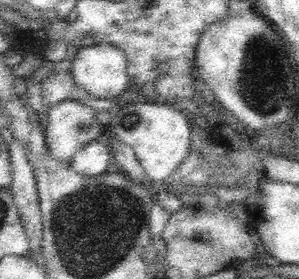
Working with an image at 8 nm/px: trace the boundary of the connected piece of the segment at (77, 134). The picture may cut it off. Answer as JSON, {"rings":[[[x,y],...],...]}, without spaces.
{"rings":[[[63,100],[48,111],[48,124],[45,128],[45,143],[48,156],[59,164],[70,164],[74,153],[83,146],[104,138],[106,124],[98,122],[97,112],[77,100]]]}

